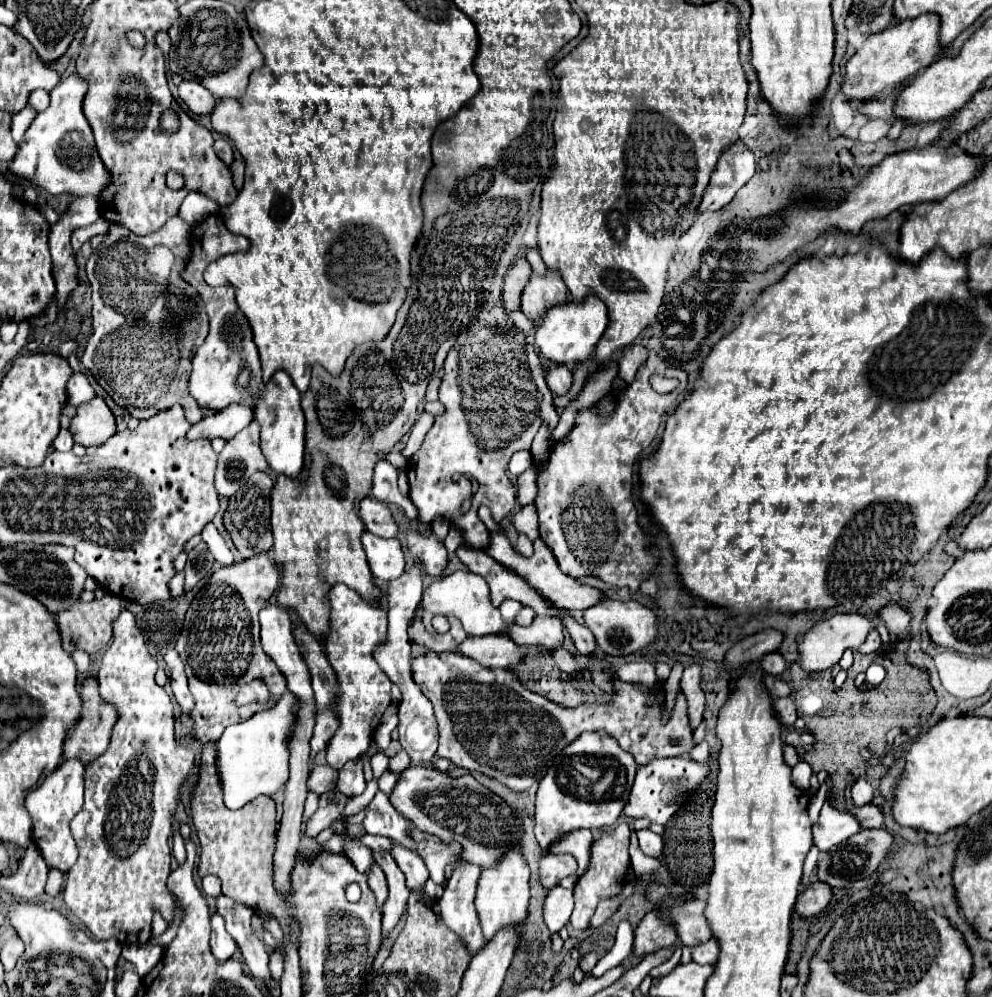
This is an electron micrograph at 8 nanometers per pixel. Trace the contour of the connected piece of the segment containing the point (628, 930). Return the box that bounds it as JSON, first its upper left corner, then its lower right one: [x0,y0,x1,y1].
[588,921,634,977]

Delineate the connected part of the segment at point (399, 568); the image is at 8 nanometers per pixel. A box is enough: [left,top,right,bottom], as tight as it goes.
[362,531,404,579]

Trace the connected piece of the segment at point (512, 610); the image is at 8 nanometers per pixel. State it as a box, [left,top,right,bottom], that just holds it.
[498,599,522,623]

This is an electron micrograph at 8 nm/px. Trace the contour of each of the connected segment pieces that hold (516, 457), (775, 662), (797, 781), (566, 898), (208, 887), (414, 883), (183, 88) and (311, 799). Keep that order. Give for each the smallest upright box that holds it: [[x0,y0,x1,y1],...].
[[508,451,532,477],[760,653,786,675],[792,763,812,789],[544,887,574,933],[202,875,220,897],[390,841,428,895],[178,81,216,115],[303,791,319,818]]

